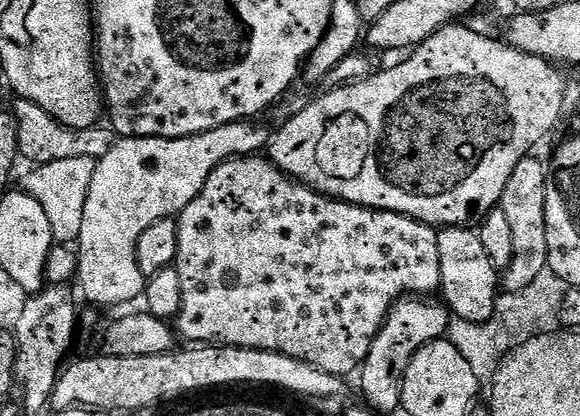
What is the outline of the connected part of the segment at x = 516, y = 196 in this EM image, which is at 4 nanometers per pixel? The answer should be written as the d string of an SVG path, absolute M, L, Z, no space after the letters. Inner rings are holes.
M535 155L525 156L518 166L514 166L514 174L510 174L510 182L506 182L506 190L502 190L502 198L498 207L502 214L506 214L506 226L510 226L510 238L514 241L514 254L510 266L503 273L502 288L504 292L517 292L538 278L548 267L548 247L546 246L546 167L540 160L535 160Z

